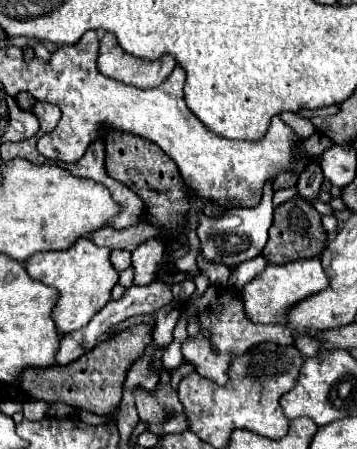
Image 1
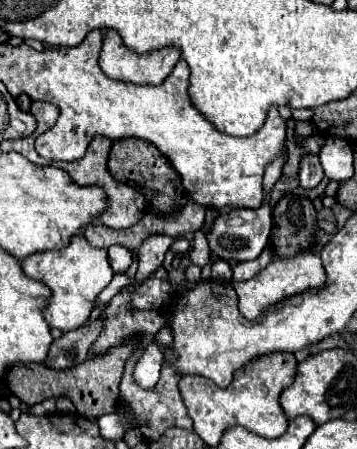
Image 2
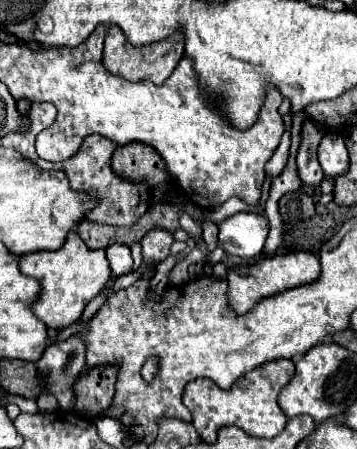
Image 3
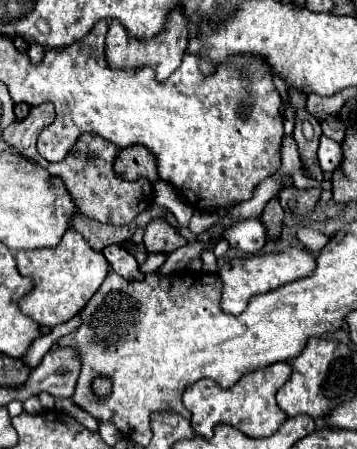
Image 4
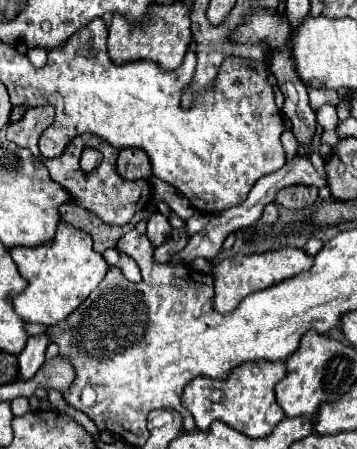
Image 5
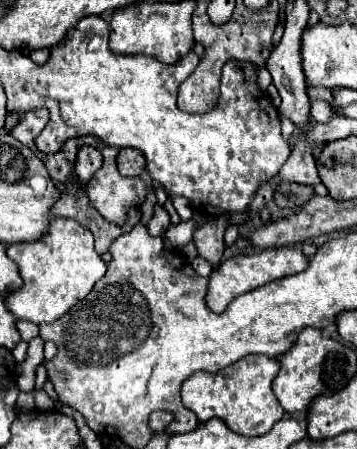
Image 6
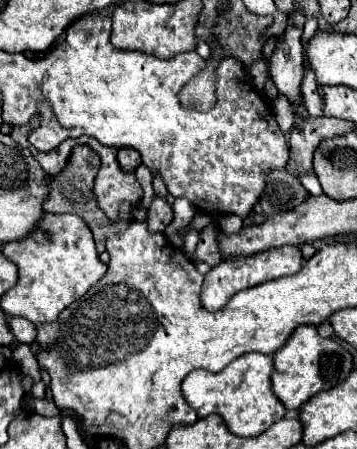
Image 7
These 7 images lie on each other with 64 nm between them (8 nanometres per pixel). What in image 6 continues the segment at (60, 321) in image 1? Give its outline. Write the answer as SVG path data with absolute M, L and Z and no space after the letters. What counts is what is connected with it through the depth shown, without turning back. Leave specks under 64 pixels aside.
M54 218L44 236L34 242L18 242L6 248L6 254L18 264L24 284L6 298L8 310L34 324L54 322L78 300L86 298L92 286L106 274L106 264L94 250L94 238L88 228L76 224L76 220Z

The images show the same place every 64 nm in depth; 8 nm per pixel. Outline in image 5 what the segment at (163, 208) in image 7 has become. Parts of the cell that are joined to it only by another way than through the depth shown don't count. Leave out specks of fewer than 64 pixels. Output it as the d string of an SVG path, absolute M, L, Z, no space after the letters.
M154 212L148 220L148 230L146 230L146 236L150 238L150 242L160 246L170 236L170 232L172 228L168 224L168 218L162 212Z

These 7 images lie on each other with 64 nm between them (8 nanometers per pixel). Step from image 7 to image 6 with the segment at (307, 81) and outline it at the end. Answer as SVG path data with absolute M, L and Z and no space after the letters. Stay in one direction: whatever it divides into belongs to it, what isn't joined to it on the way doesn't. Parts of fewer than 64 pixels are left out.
M312 100L312 104L310 104L310 116L314 120L318 120L318 122L326 122L328 118L332 118L332 108L324 100Z

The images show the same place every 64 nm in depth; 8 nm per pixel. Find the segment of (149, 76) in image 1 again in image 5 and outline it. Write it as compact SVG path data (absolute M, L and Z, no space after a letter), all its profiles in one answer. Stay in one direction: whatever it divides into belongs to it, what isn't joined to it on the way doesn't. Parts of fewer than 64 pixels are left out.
M172 2L172 4L156 4L140 22L130 22L126 16L114 14L110 24L108 36L108 54L114 62L126 60L140 60L148 58L158 62L164 70L174 70L182 64L182 58L192 42L190 32L190 6L186 2Z

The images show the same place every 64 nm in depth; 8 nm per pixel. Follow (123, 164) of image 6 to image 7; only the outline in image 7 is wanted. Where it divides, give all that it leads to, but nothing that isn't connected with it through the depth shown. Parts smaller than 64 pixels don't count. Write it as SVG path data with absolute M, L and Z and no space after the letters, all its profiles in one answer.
M120 148L118 150L118 164L122 170L132 172L140 164L140 154L134 148Z

